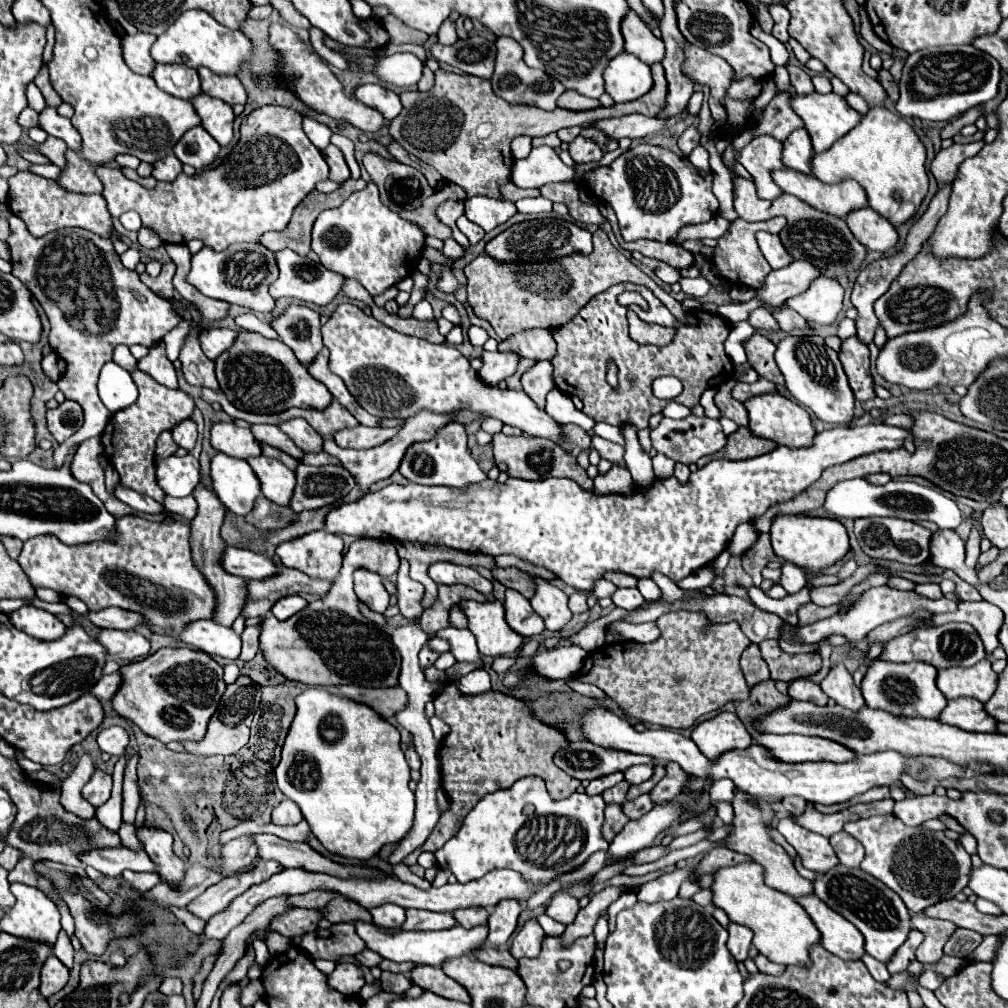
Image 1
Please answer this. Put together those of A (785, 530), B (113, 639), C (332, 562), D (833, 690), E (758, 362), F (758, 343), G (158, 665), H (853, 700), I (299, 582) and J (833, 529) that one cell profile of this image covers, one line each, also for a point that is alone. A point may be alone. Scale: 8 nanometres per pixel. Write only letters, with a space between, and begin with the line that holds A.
A J
B
C
D H
E F
G
I

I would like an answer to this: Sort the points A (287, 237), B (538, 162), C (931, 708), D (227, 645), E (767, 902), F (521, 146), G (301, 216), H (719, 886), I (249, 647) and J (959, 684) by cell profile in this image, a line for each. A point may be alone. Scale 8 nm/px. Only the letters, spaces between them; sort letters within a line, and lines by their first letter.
A G
B
C
D
E H
F
I
J

